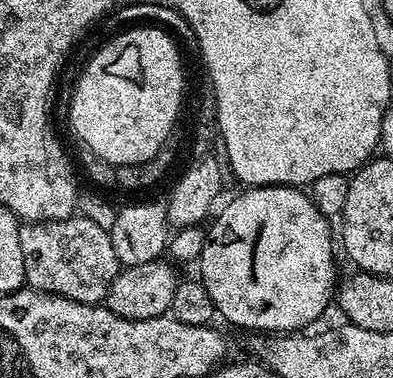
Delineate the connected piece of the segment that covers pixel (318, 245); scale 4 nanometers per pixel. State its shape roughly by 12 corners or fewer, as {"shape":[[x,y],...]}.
{"shape":[[248,187],[198,262],[216,312],[309,328],[338,289],[303,188]]}

